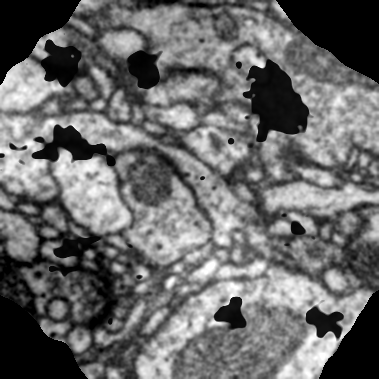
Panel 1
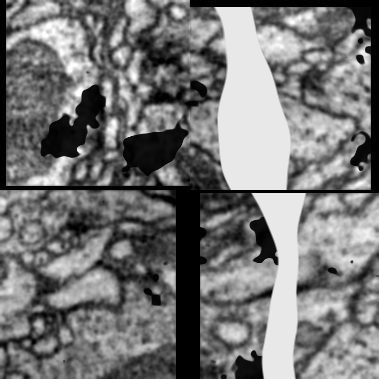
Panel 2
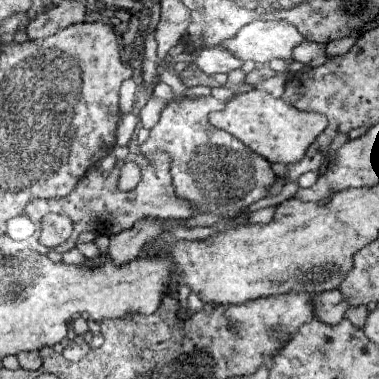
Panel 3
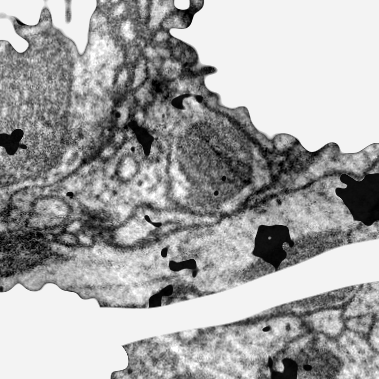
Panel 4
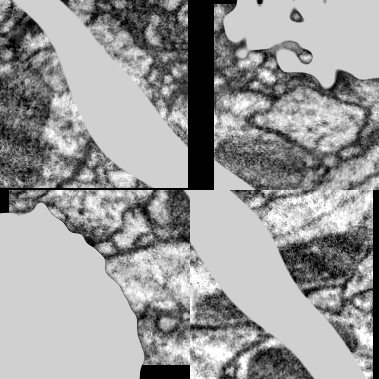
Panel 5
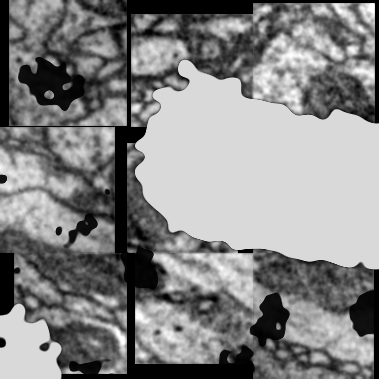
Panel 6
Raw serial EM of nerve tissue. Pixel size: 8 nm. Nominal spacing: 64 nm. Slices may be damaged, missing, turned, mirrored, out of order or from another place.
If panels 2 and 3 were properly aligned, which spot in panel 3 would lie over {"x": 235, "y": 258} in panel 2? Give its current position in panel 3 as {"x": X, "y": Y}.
{"x": 236, "y": 254}

